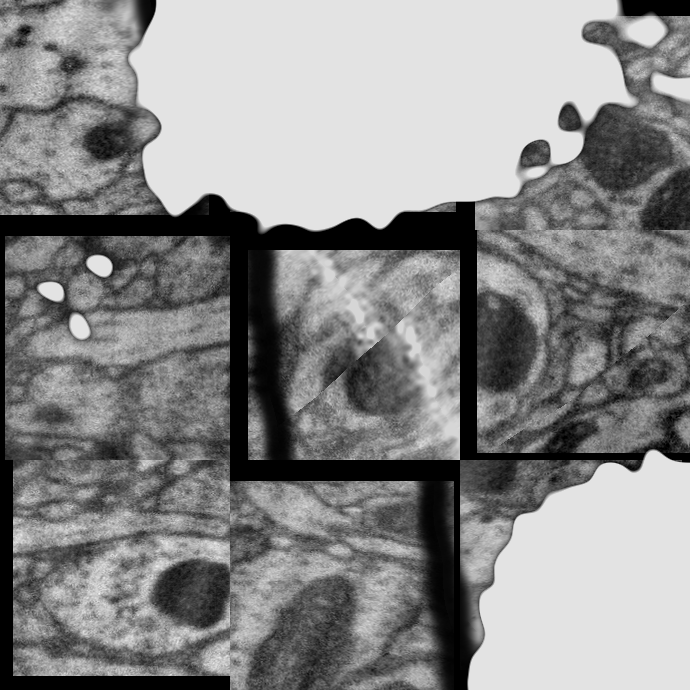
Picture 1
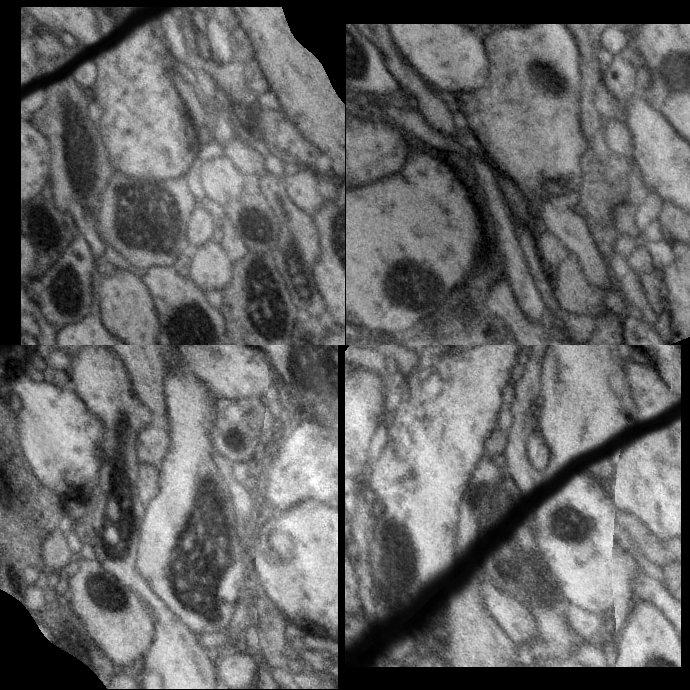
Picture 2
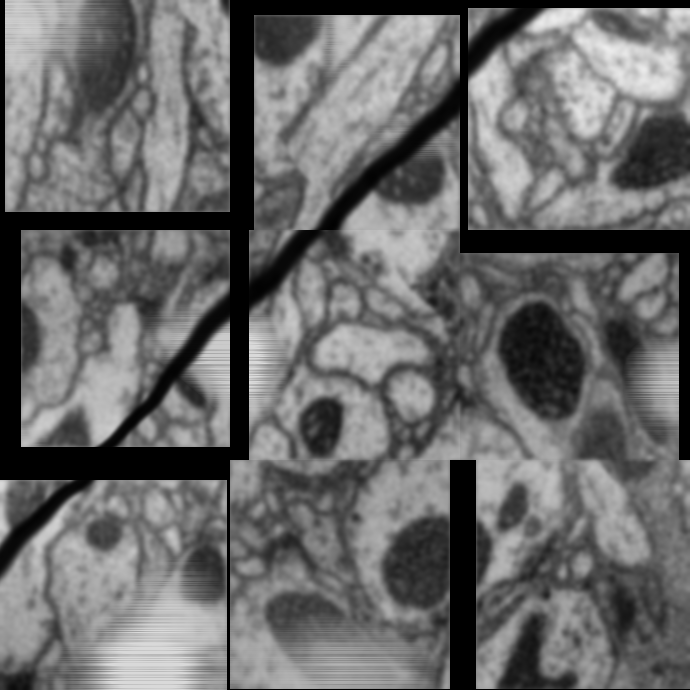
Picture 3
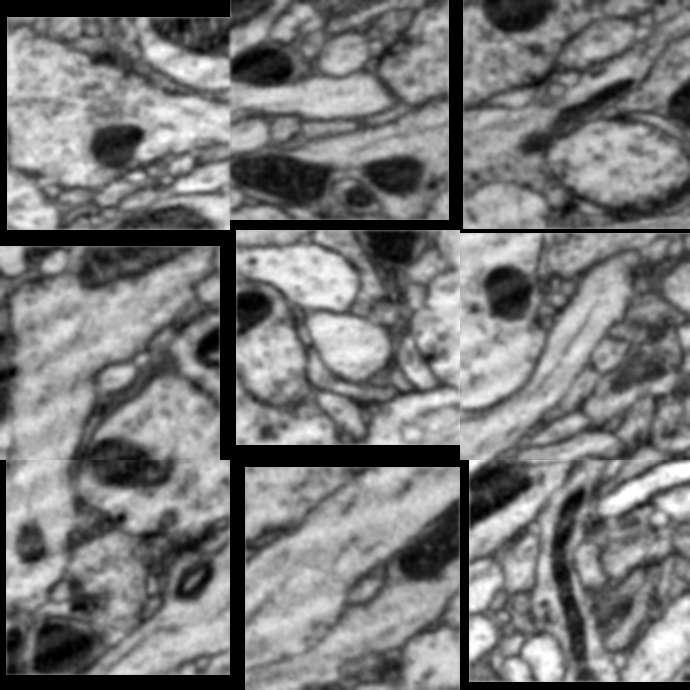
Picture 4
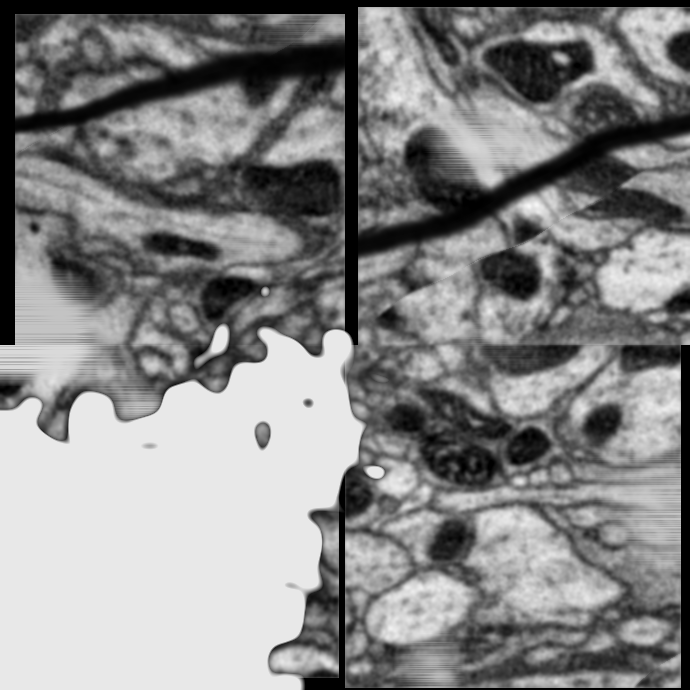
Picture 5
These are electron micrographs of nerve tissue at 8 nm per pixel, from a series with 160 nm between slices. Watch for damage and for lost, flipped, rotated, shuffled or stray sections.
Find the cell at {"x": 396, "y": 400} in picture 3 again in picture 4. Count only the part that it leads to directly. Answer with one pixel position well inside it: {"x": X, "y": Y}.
{"x": 351, "y": 347}

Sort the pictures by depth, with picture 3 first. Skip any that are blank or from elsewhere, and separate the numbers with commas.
3, 1, 4, 2, 5

